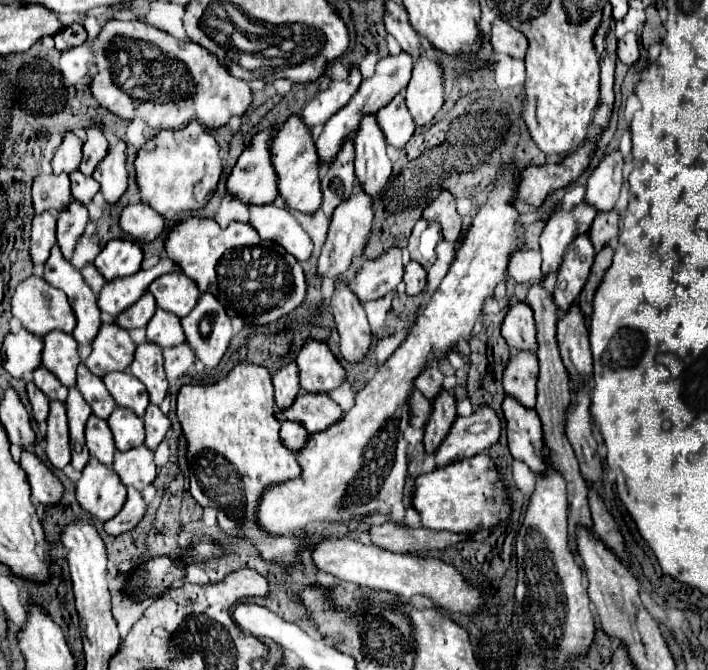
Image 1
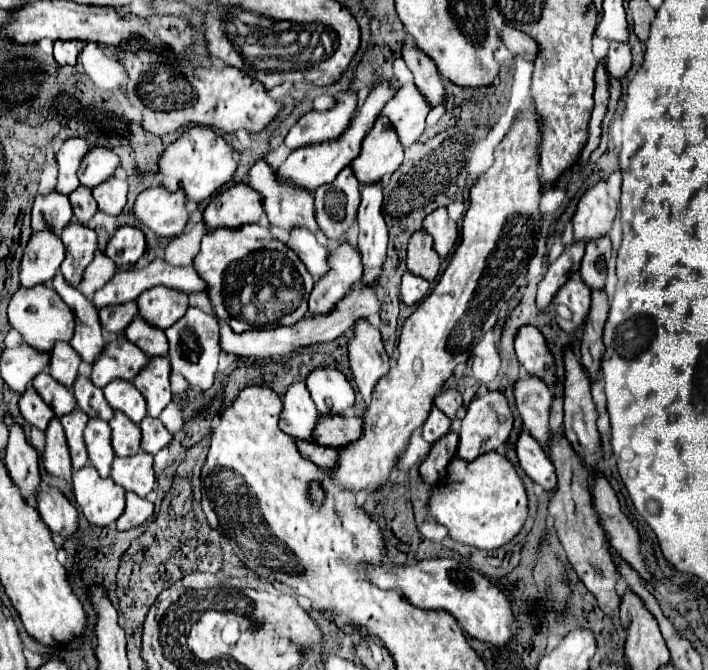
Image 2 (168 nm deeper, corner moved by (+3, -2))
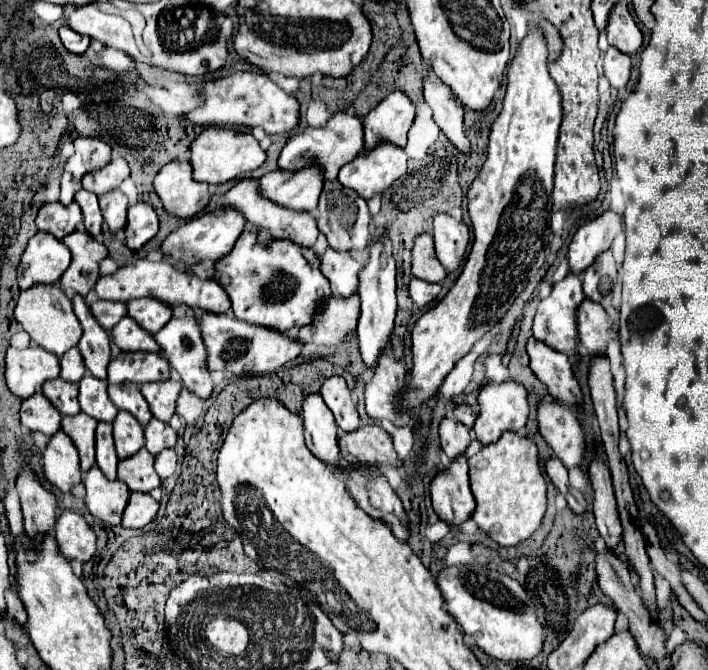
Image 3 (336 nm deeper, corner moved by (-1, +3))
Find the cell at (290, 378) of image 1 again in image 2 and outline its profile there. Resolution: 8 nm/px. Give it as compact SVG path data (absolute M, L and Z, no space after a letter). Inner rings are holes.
M303 382L291 384L287 394L283 396L283 412L279 422L281 430L297 440L311 442L317 420L319 412L307 392L307 386Z

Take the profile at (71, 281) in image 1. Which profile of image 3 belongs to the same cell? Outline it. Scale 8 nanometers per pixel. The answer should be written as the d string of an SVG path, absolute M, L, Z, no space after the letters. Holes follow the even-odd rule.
M73 295L73 309L75 315L83 327L83 337L79 339L79 351L83 355L85 367L99 379L107 377L107 363L111 361L111 349L109 349L109 335L101 325L97 325L97 319L89 313L89 305L83 297Z

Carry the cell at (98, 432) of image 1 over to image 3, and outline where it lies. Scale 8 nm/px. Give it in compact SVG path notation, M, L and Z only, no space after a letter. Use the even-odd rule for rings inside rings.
M99 423L97 433L95 433L95 451L97 451L97 465L103 471L107 479L117 479L117 453L113 445L113 435L111 435L111 423Z

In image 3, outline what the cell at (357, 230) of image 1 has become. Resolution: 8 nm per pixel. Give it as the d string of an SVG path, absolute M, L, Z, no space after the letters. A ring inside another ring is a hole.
M359 293L353 297L329 297L329 305L317 313L317 321L313 325L305 325L299 329L297 339L303 343L317 343L325 347L335 347L343 337L357 327L359 319Z

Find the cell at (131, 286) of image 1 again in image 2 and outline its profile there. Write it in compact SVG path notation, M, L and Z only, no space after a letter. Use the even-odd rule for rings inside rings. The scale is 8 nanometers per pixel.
M153 260L147 268L127 268L127 270L119 270L101 290L95 292L93 296L93 304L95 308L103 308L103 306L111 306L111 304L125 304L135 300L141 292L153 288L153 286L165 286L171 290L179 290L185 294L199 294L199 292L207 292L207 284L205 280L199 278L199 274L195 272L193 266L189 268L177 268L167 264L165 260Z

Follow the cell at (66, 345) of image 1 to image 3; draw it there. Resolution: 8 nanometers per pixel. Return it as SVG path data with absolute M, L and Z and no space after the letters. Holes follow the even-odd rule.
M73 347L61 357L61 377L69 383L79 383L83 375L85 375L83 357L81 357L79 349Z

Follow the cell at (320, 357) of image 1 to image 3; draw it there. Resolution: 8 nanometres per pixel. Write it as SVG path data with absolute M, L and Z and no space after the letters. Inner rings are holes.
M339 375L329 377L321 385L321 397L325 405L331 409L331 413L335 415L335 421L341 431L355 431L359 427L357 407L353 403L351 389L343 377Z

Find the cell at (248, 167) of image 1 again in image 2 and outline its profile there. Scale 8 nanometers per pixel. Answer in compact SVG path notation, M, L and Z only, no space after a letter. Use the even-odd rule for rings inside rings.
M235 184L227 190L221 190L219 196L215 194L209 202L209 206L203 212L203 224L207 232L217 228L241 228L245 224L259 222L263 210L261 210L261 198L249 190L249 186Z

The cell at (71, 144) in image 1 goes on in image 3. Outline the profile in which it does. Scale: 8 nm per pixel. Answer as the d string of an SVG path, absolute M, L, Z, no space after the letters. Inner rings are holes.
M79 137L75 139L75 153L69 157L65 165L65 173L61 179L61 203L71 203L77 189L81 189L81 177L93 169L99 169L109 163L111 147L95 137Z

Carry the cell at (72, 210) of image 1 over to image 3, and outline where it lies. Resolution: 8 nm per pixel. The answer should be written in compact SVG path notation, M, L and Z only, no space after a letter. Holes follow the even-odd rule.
M85 231L69 233L63 243L71 251L71 265L61 277L61 287L85 297L99 279L99 261L107 257L107 247Z

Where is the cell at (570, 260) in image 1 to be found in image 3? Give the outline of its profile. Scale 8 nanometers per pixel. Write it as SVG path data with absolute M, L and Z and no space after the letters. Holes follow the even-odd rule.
M585 301L577 307L577 331L579 331L579 343L589 351L589 355L601 355L607 351L607 343L613 337L611 323L607 321L605 309L589 301Z

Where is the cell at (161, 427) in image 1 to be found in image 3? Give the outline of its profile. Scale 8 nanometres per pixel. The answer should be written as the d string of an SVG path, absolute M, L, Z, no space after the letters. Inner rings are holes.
M151 419L145 427L145 447L149 453L157 455L159 451L167 449L167 447L173 447L177 441L177 433L163 421L159 419Z

